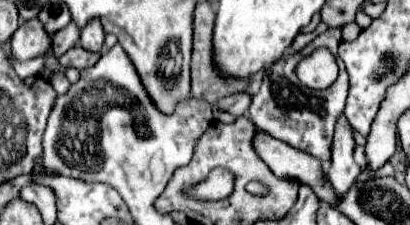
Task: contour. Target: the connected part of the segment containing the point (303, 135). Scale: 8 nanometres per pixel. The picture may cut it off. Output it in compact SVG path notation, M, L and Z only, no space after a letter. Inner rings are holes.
M329 28L327 32L319 34L309 46L305 46L301 52L295 52L291 56L283 56L281 60L271 64L265 70L259 94L253 96L253 102L251 102L251 108L249 108L249 120L259 130L265 130L269 136L279 138L279 140L291 144L293 148L303 150L303 152L307 152L307 154L323 160L323 162L331 160L333 126L335 126L335 120L337 120L339 112L343 110L343 104L345 104L345 98L347 98L347 84L349 84L349 76L345 72L345 64L337 56L339 42L341 42L341 30L339 28ZM317 46L331 48L331 52L335 54L337 64L339 64L337 80L327 90L321 90L321 92L305 88L303 84L299 84L299 80L295 76L295 64L303 56L313 52Z

